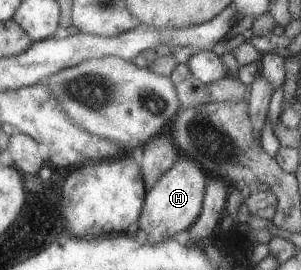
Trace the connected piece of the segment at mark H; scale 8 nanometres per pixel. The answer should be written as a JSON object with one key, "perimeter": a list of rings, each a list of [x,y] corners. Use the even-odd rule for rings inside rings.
{"perimeter":[[[180,153],[170,168],[162,173],[155,185],[144,194],[144,202],[138,217],[138,229],[150,244],[159,244],[171,238],[177,231],[187,230],[197,219],[202,208],[202,199],[208,175],[195,160]]]}

